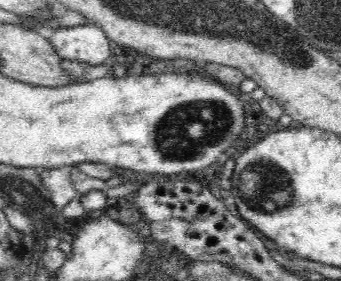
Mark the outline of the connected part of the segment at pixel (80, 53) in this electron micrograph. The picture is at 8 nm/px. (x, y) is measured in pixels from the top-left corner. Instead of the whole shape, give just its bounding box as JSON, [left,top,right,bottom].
[49,22,109,66]

